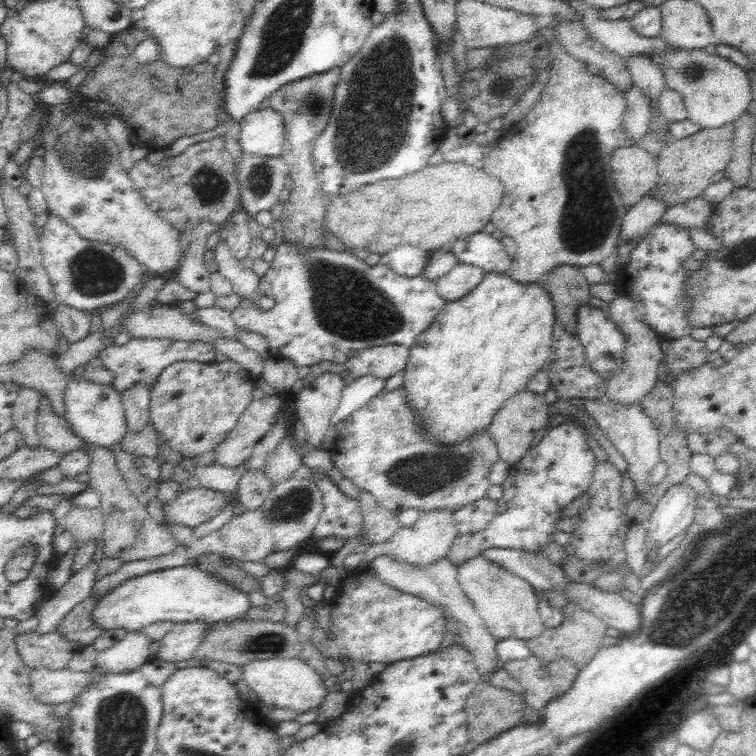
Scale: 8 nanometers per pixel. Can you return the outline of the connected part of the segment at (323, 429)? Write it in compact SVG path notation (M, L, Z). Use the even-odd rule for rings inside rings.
M327 372L305 384L295 396L296 417L304 425L308 444L321 446L345 387L340 374Z

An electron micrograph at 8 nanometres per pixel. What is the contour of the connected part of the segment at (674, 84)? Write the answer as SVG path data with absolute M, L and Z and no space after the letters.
M670 48L664 54L650 54L660 63L666 87L676 90L685 102L687 118L698 128L720 128L731 123L748 110L748 103L753 97L749 78L745 68L715 54L708 54L700 49L682 50Z

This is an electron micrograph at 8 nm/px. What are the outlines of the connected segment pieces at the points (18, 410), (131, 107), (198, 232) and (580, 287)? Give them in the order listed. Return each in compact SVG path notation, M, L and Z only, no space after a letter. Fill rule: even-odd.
M21 388L12 410L13 427L20 431L24 444L30 449L40 446L36 432L38 412L40 412L41 394L31 388Z
M134 26L113 35L102 48L103 62L86 75L77 90L85 100L110 102L138 137L138 144L154 152L168 147L178 138L208 132L219 124L214 112L217 100L215 66L206 60L186 68L174 68L161 58L152 65L140 64L134 58L134 50L138 42L148 37L148 30L140 31Z
M212 223L199 225L191 234L187 249L184 249L183 257L179 262L176 272L176 282L184 288L204 294L210 291L210 274L204 263L207 251L207 240L212 233L222 231Z
M562 264L548 273L546 289L552 296L557 321L566 332L577 337L579 309L586 306L591 298L589 282L582 276L578 266Z

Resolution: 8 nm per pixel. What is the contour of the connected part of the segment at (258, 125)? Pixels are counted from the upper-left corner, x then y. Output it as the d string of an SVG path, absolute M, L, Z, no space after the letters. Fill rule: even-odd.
M272 107L246 114L235 131L244 153L281 156L285 141L284 117Z

